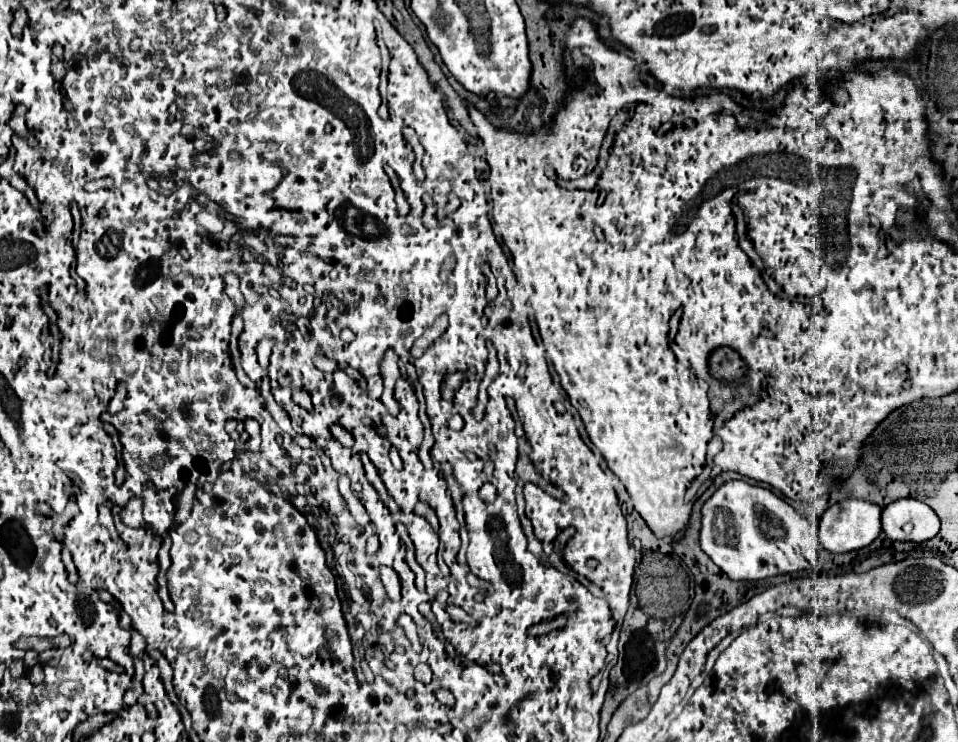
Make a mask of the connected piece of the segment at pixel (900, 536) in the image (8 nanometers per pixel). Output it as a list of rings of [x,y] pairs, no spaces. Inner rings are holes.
[[[901,498],[891,502],[883,510],[883,532],[889,540],[909,540],[909,542],[927,542],[939,534],[937,514],[923,502],[913,498]],[[905,524],[911,524],[911,532],[903,530]]]

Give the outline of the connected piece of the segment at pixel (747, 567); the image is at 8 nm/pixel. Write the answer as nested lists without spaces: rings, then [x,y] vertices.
[[[735,480],[723,484],[703,504],[703,528],[701,528],[699,544],[701,550],[731,580],[763,580],[777,574],[793,574],[793,572],[809,570],[817,562],[817,530],[809,524],[809,520],[801,516],[797,510],[793,510],[783,498],[775,496],[771,490]]]

